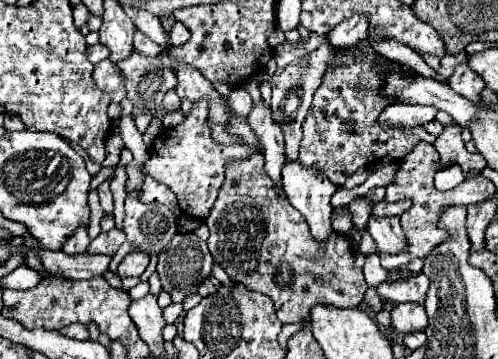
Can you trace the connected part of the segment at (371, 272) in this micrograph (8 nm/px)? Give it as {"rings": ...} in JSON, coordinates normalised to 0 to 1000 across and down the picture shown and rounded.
{"rings":[[[747,705],[747,710],[735,710],[735,727],[731,727],[731,772],[735,772],[735,788],[747,794],[747,799],[759,799],[767,783],[775,783],[779,772],[779,755],[767,749],[763,738],[763,716],[759,705]]]}

